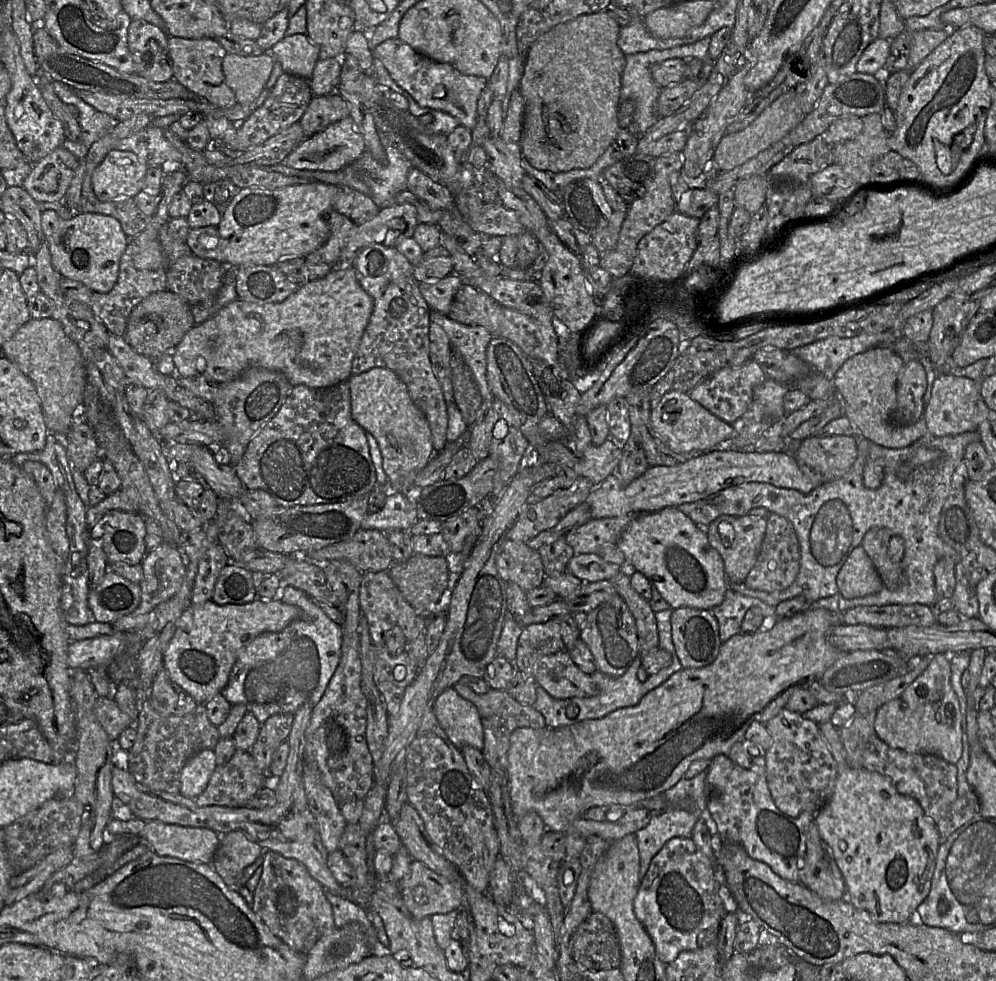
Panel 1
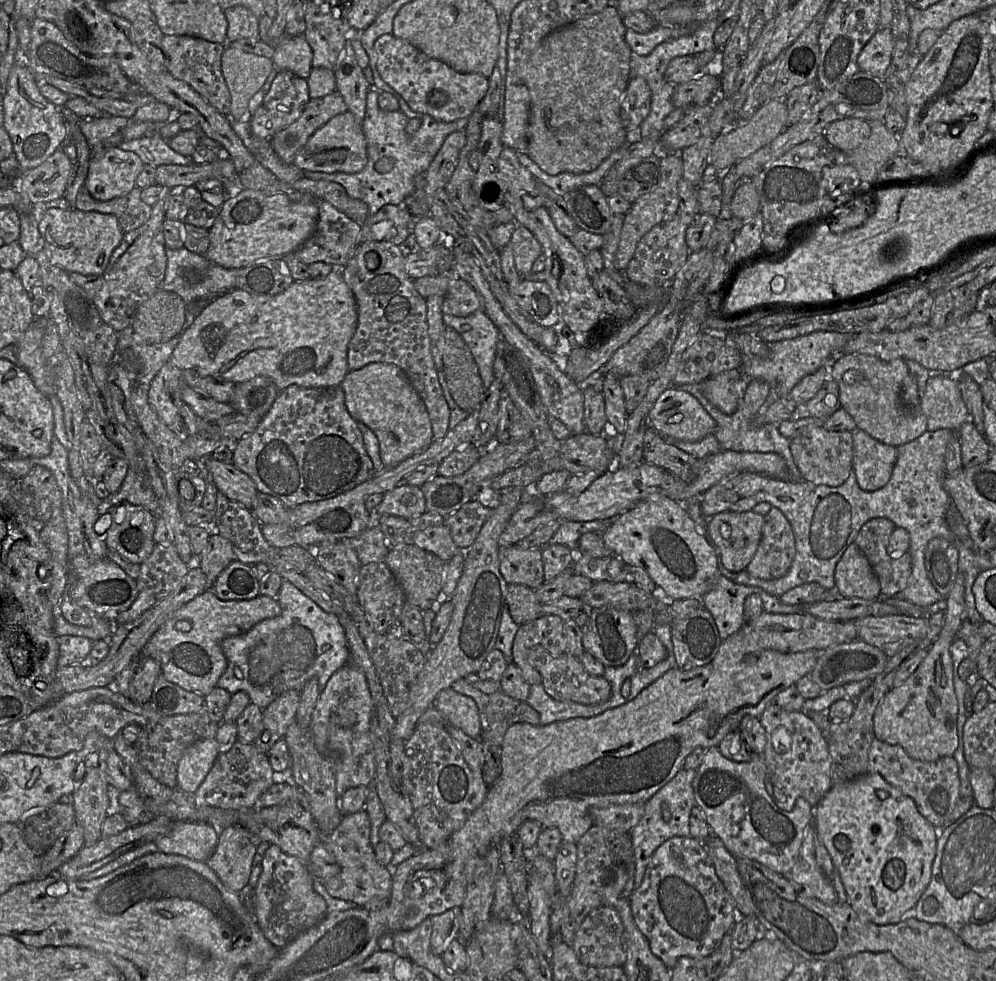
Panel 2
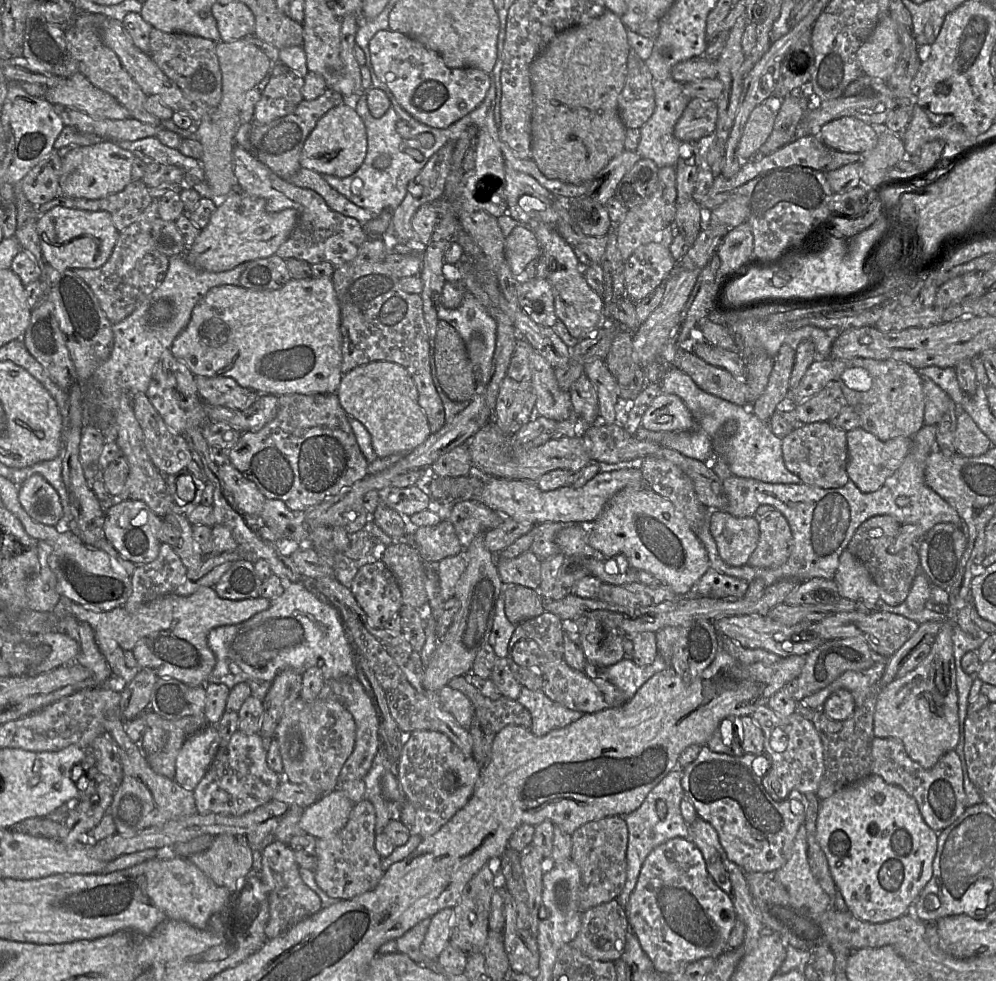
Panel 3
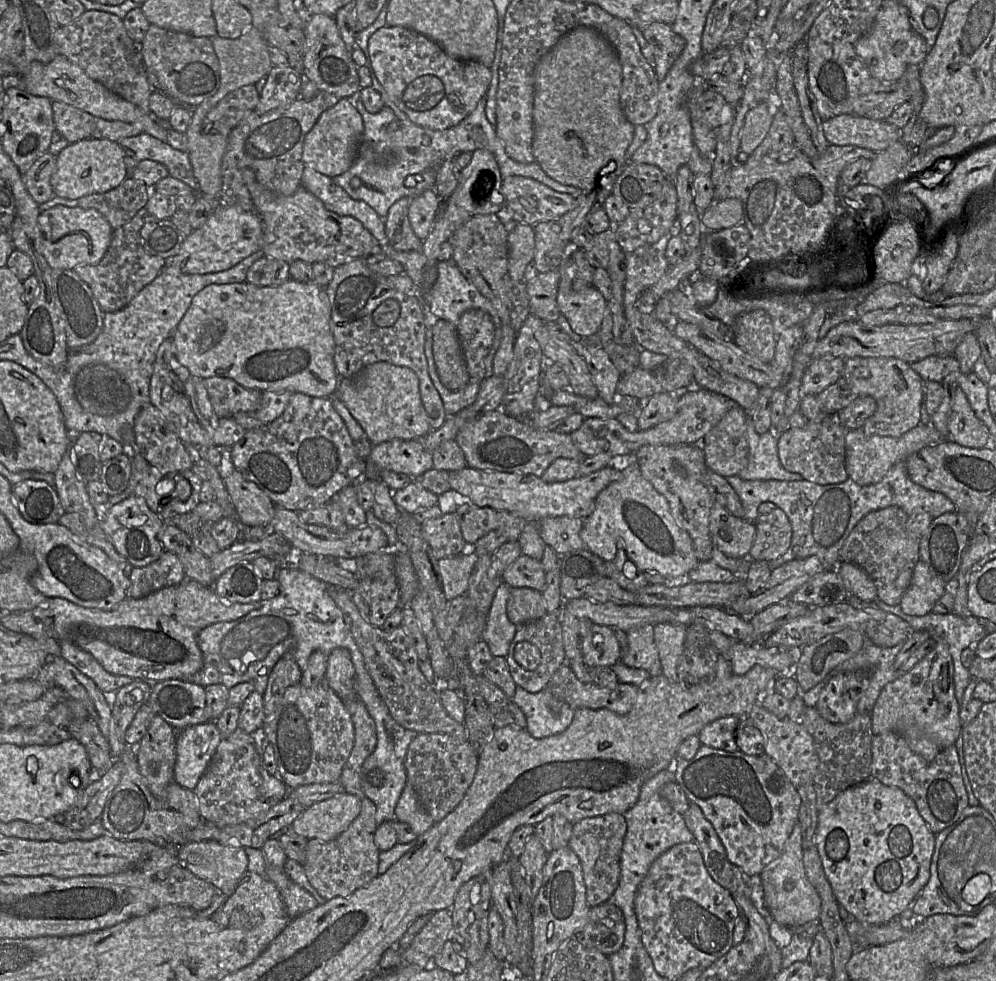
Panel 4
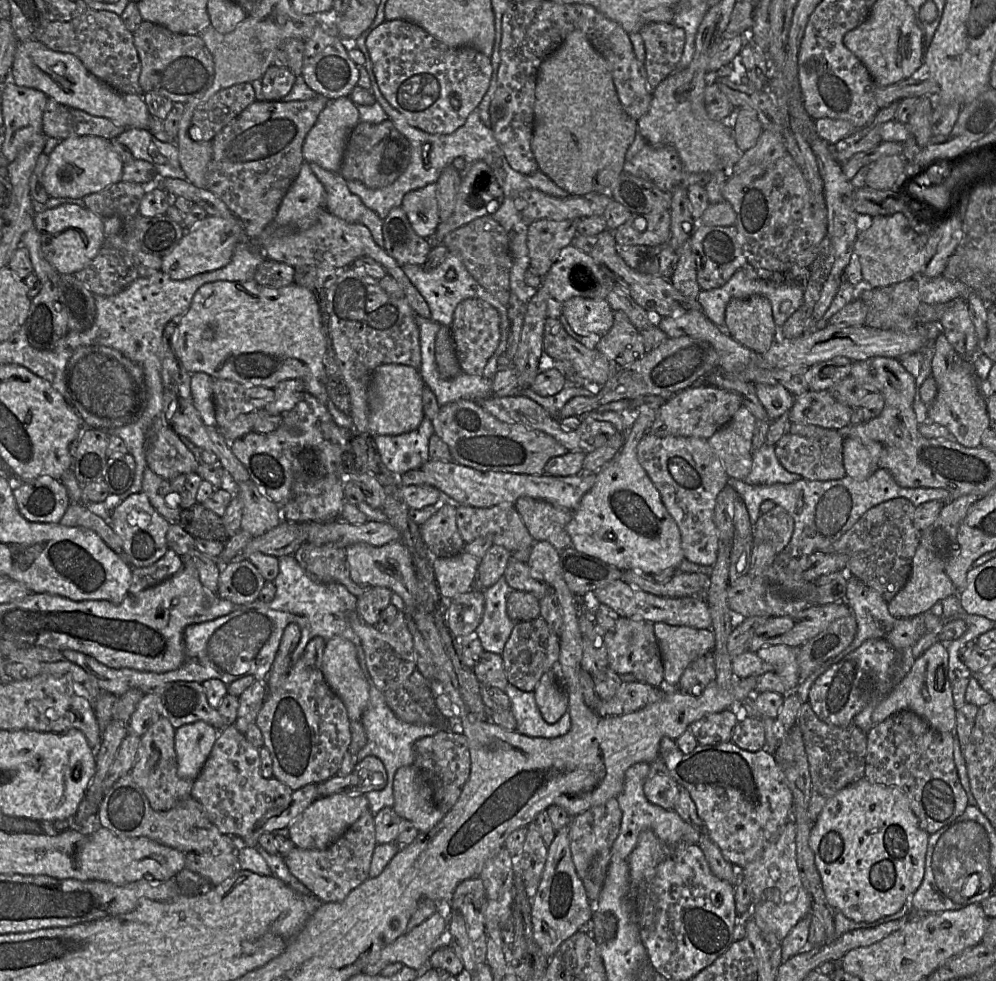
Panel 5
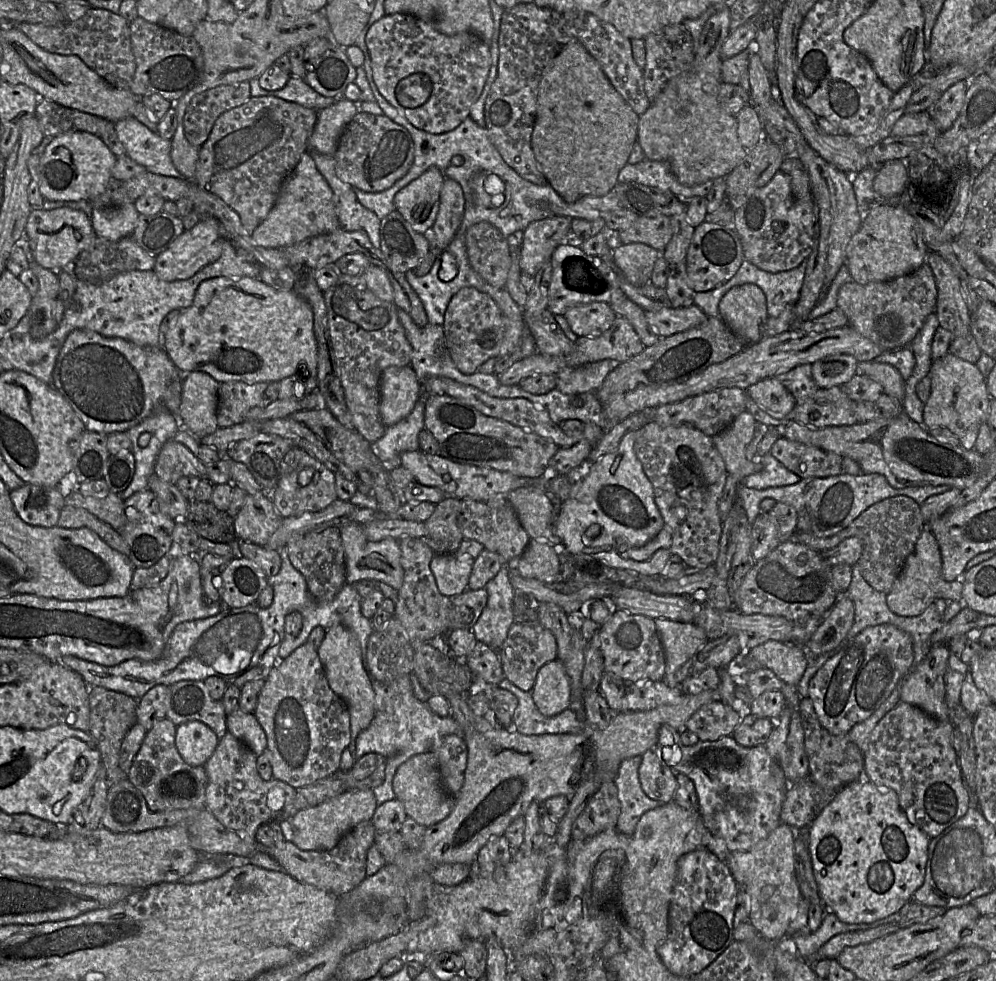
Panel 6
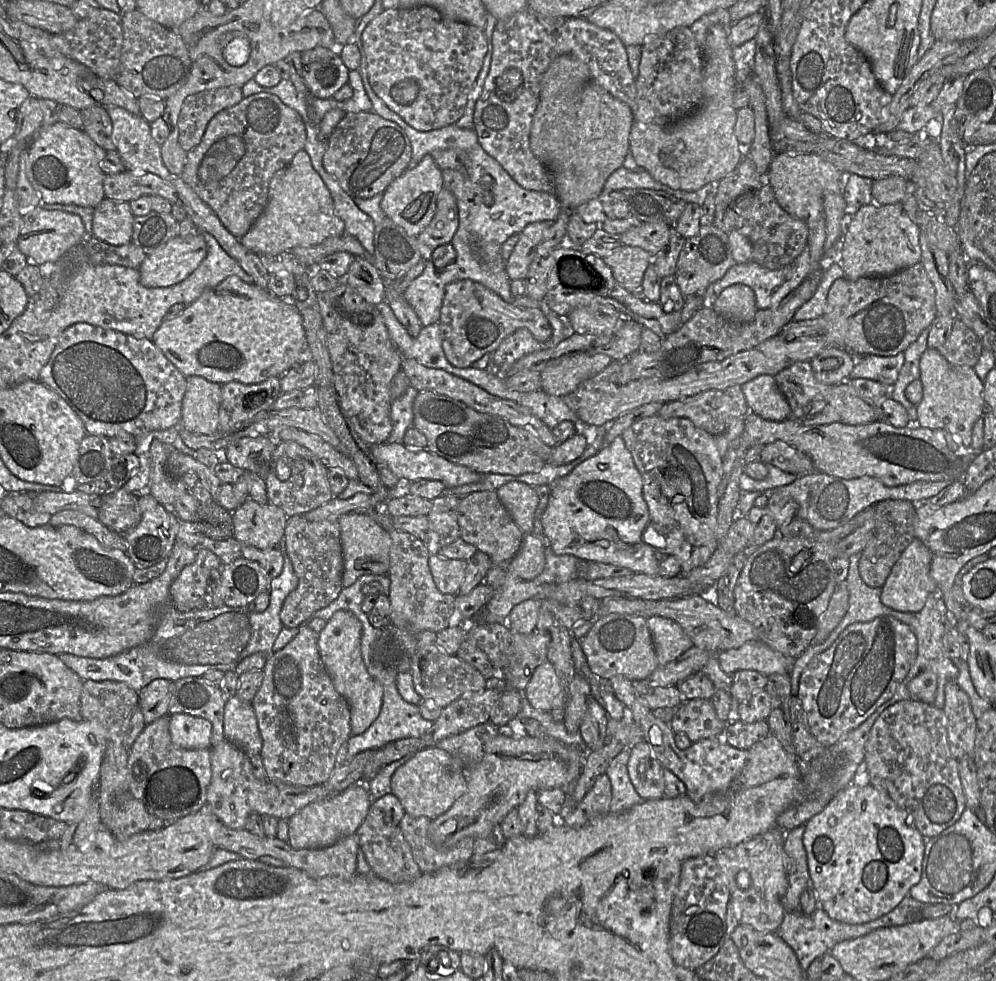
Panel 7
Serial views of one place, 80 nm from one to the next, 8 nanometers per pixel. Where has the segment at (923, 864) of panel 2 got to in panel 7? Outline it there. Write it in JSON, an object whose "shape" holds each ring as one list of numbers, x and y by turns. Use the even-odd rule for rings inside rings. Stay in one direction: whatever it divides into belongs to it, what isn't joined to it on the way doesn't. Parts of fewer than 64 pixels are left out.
{"shape":[[856,782,838,792,805,824,802,835,810,887,827,915,838,922,862,924,895,908,921,878,925,839,909,822,907,814,882,789]]}

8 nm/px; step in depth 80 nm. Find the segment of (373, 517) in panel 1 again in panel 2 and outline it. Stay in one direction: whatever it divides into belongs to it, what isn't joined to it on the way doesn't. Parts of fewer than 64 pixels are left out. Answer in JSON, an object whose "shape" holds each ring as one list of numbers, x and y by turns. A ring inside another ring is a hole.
{"shape":[[404,484,384,494,376,514,378,517,392,515,410,520,425,511,425,497,421,487]]}

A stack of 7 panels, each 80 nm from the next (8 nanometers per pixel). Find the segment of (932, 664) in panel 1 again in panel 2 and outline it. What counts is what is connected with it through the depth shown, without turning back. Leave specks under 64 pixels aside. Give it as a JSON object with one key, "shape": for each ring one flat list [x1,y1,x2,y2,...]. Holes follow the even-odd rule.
{"shape":[[957,573,948,596,944,625,928,655,916,671,899,687,884,695,873,716,874,737,901,746,908,756,920,761,935,761,953,756,958,747,958,702,953,681,953,660,950,646,966,619,964,575]]}

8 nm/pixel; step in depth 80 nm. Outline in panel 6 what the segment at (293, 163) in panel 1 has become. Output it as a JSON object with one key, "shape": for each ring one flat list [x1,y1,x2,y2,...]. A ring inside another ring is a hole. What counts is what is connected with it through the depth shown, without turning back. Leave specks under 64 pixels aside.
{"shape":[[344,97,318,112,316,125,309,137,308,148,334,156,346,125,358,113,358,103]]}

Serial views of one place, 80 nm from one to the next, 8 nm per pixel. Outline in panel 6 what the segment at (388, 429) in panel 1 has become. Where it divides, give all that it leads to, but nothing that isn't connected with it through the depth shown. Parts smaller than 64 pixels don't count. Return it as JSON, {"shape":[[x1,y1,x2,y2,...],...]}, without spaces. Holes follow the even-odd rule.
{"shape":[[389,366,381,374,379,412,385,427,406,418,423,394,422,382,410,366]]}

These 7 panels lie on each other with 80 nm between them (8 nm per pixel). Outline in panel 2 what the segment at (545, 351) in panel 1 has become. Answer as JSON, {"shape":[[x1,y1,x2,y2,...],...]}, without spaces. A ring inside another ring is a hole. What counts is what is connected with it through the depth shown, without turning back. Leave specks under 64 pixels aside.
{"shape":[[459,277,449,283,442,304,442,313,466,317,481,308,479,296,469,283]]}

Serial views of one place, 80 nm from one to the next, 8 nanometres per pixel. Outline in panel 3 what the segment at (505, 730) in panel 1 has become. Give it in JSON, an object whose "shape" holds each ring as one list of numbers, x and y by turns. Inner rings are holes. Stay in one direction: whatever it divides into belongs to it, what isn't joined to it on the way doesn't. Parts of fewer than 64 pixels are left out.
{"shape":[[467,676,453,678,447,686,461,692,471,701,475,716,483,725,489,727,494,734,508,725,518,725,527,729,531,726,530,712,517,700,504,696,497,700,491,700,472,686]]}

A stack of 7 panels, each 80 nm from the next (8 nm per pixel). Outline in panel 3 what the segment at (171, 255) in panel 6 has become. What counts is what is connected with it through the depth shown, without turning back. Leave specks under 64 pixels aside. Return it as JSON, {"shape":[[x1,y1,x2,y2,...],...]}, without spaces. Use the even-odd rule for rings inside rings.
{"shape":[[231,191,226,200,220,205,212,215,209,224,201,230,191,247,185,251,187,262,194,268,209,272,224,272,236,266,268,258,275,255,278,248,287,240,296,226,298,213,295,209,285,209,279,212,268,212,264,199,249,195,246,192,234,193]]}

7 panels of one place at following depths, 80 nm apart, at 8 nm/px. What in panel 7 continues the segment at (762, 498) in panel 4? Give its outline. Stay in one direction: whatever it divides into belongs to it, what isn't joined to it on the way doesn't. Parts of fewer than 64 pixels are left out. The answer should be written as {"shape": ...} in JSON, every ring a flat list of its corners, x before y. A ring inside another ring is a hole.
{"shape":[[816,472,799,476,796,481,789,485,770,489,765,492,740,491,737,516,747,517,749,511,754,506,755,499,760,495,766,495,769,499,769,496,773,493,779,493,792,498,798,504,797,517,805,520,817,530,827,531,844,525,859,512,882,500,908,500,917,506,918,503,924,503,928,498,937,495,953,482,950,480,936,482,918,481,889,487,871,476,843,479]]}

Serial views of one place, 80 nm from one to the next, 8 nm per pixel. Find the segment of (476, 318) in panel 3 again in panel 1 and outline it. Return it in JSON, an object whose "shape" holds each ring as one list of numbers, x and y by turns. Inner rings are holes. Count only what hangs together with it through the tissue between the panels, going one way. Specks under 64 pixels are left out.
{"shape":[[439,311,435,322,444,329,451,346,461,354,472,371,483,400,494,400,487,380,486,350,492,339,490,332,482,326,459,323]]}

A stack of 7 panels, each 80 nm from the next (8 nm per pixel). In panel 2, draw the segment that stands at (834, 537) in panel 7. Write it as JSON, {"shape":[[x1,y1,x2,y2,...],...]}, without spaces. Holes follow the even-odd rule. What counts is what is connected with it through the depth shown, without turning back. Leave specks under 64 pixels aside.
{"shape":[[873,518,861,527,853,542,873,569,880,592,891,598,907,587,912,573,909,551,898,558,892,558,887,553,890,536,895,528,895,524,887,518]]}

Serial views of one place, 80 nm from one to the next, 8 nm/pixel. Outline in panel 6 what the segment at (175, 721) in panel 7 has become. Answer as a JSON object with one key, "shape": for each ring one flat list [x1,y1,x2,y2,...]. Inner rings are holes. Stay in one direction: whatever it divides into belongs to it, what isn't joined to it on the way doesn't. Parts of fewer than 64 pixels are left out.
{"shape":[[189,721,176,727,176,749,184,762,193,767,208,761,218,740,215,732,201,721]]}

